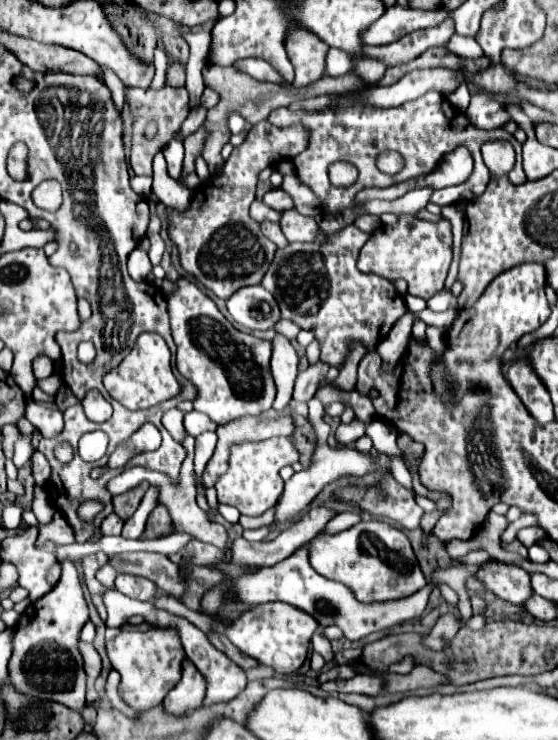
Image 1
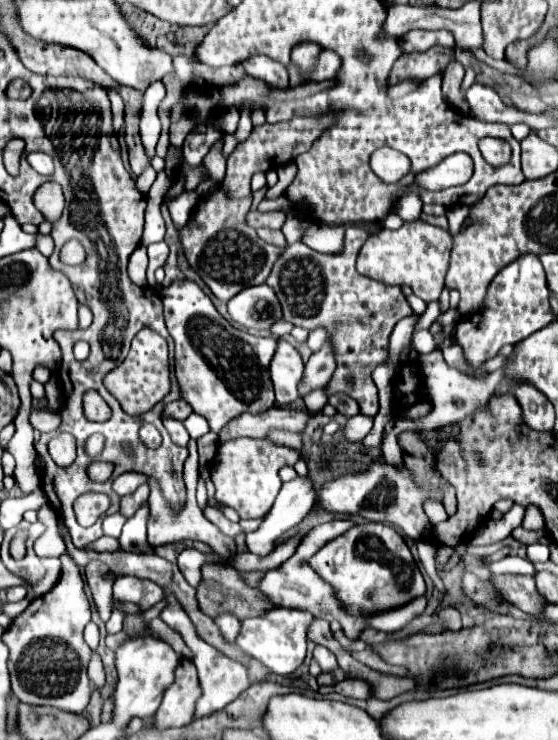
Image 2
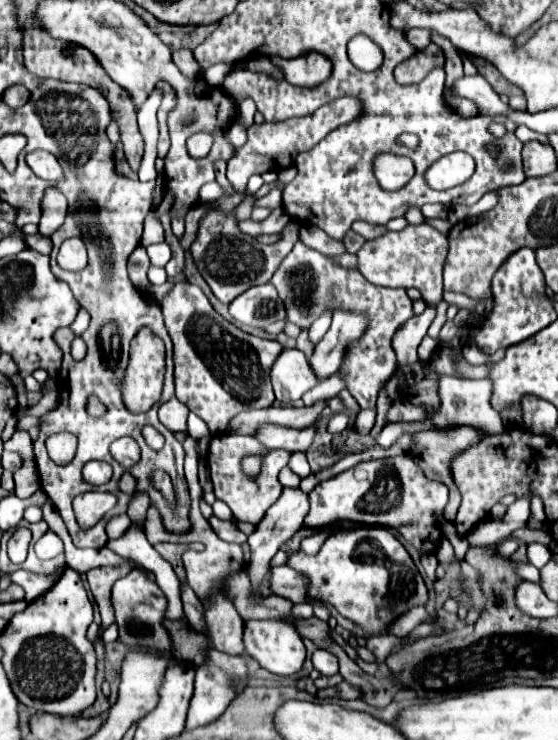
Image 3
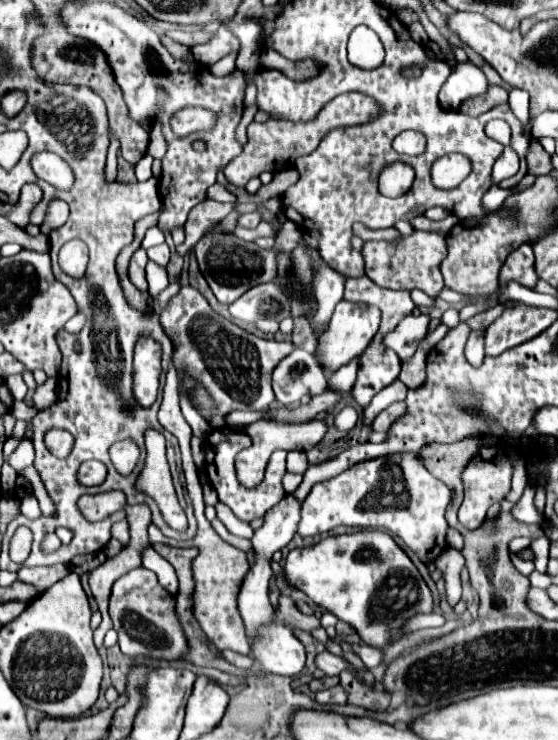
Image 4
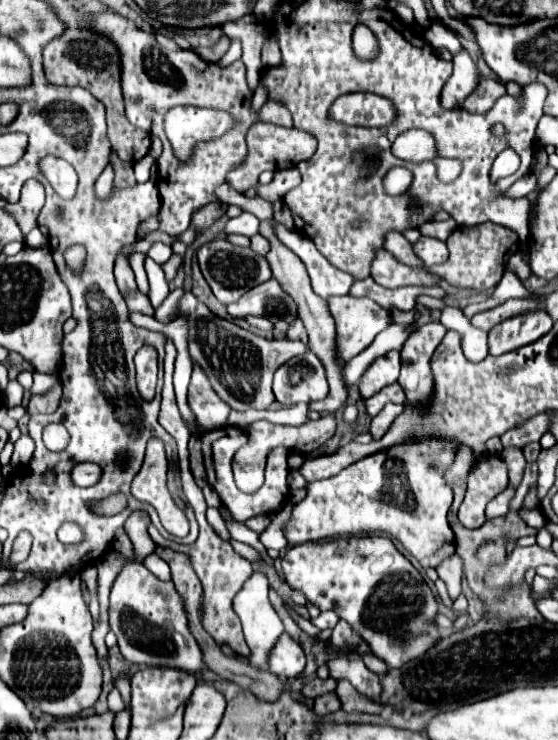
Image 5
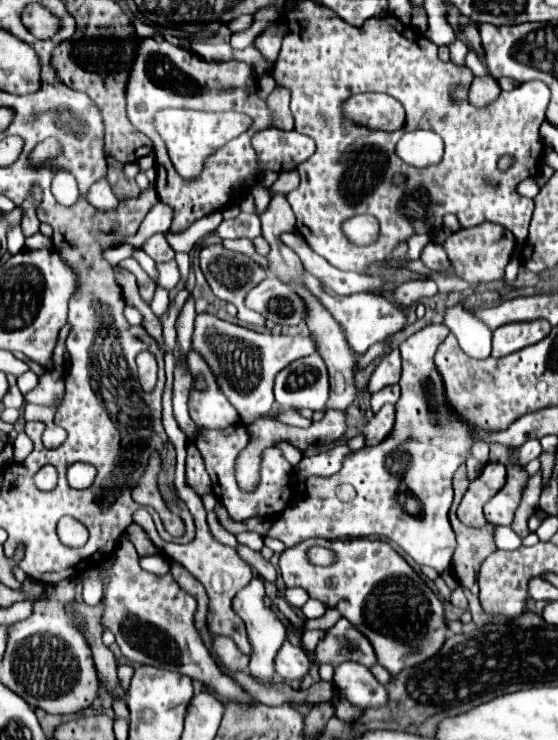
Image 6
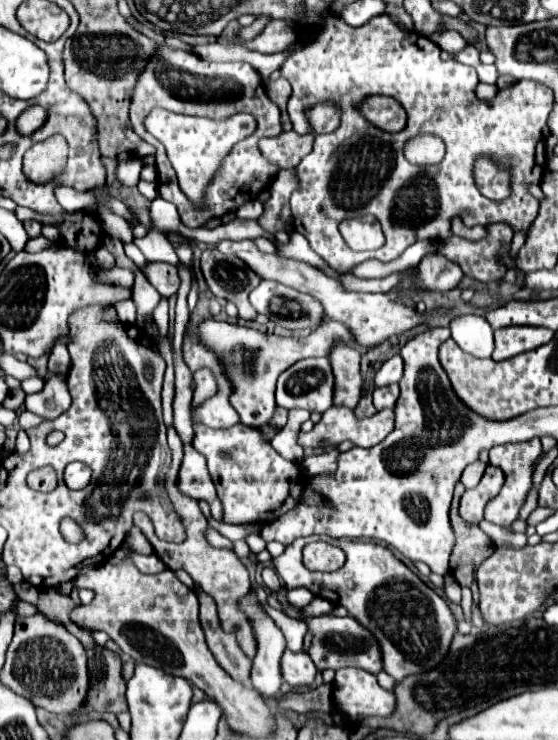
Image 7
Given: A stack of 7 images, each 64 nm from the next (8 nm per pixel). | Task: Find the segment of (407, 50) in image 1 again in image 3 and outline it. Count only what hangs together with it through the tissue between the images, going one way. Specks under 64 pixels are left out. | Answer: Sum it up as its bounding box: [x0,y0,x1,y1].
[406,28,432,50]

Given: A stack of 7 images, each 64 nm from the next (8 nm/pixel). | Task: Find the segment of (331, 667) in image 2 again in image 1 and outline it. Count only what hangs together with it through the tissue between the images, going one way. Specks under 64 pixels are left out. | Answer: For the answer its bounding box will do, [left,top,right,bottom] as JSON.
[312,630,334,660]

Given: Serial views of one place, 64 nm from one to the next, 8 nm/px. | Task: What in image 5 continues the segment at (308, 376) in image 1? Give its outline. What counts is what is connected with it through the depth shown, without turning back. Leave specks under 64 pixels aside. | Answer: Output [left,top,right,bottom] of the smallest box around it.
[328,296,390,360]

